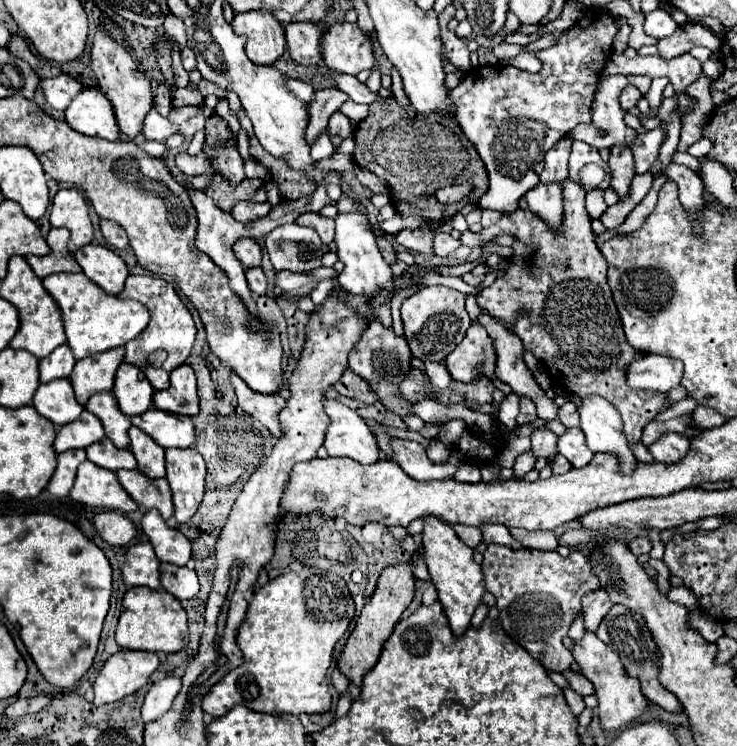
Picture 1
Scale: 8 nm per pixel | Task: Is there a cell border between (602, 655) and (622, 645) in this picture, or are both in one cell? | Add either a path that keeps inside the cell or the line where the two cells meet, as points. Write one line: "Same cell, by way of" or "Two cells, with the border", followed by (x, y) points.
Two cells, with the border (596, 633), (597, 637), (619, 656), (625, 671), (631, 677), (638, 679), (643, 695), (650, 702)

